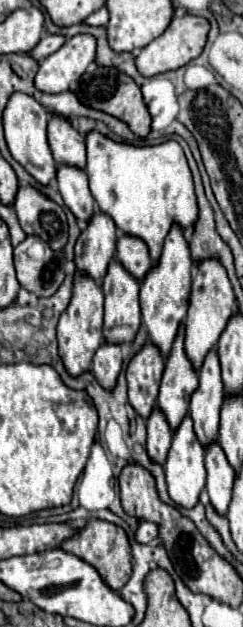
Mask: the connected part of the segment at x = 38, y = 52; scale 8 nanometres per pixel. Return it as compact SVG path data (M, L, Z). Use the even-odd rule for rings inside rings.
M44 32L42 38L40 38L40 42L30 50L30 56L32 56L36 62L42 62L42 60L48 58L50 54L54 54L62 44L64 44L64 38Z

